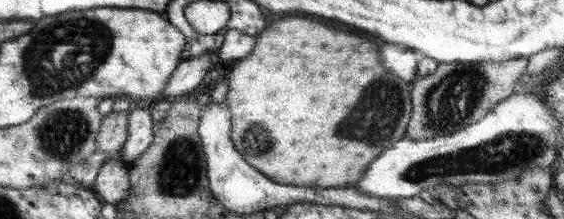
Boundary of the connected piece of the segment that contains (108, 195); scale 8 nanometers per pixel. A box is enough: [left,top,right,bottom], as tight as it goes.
[93,157,131,203]

